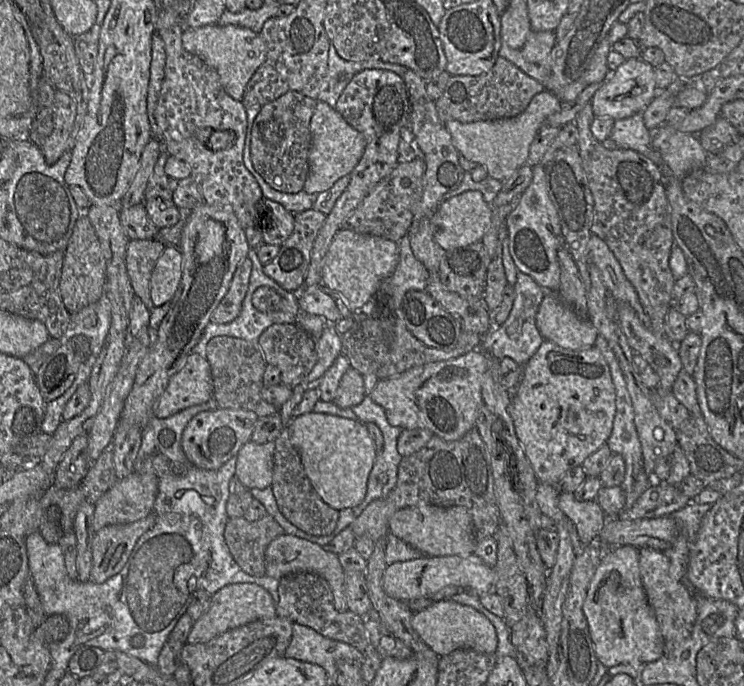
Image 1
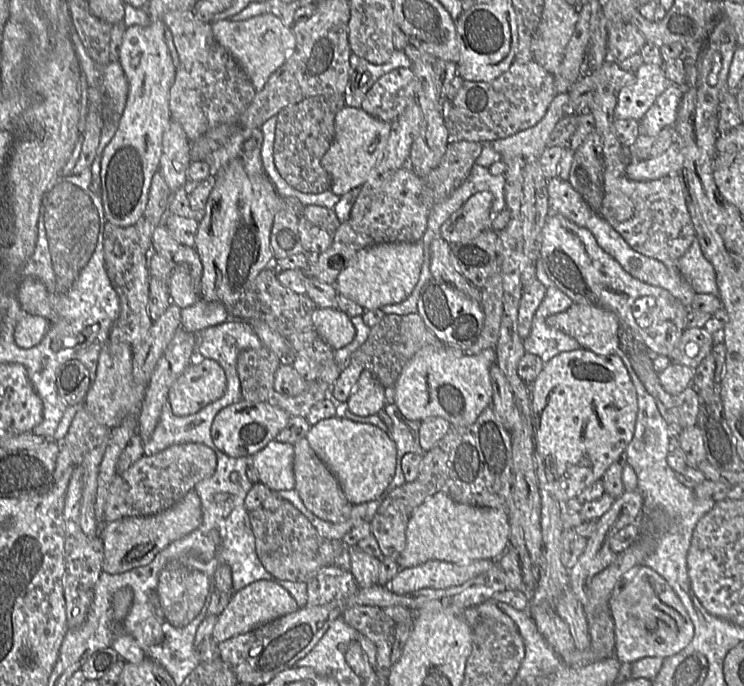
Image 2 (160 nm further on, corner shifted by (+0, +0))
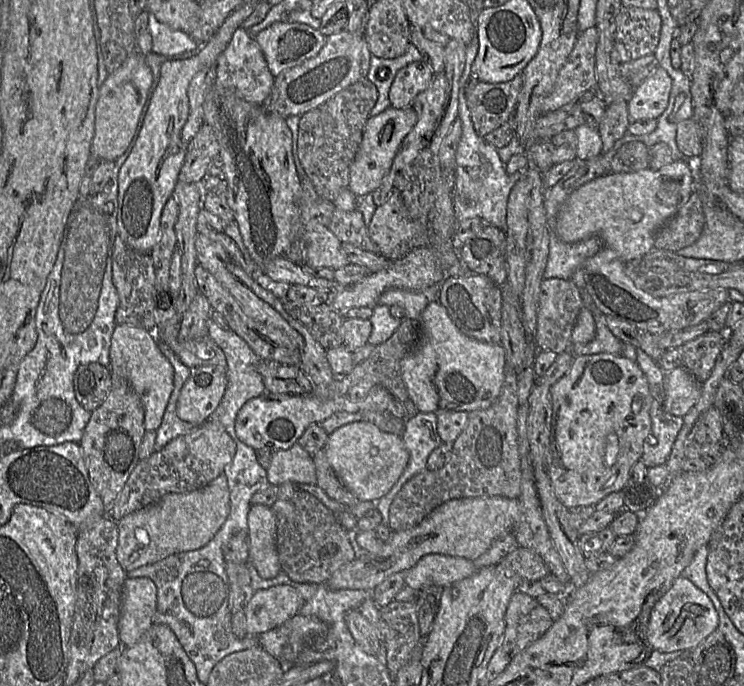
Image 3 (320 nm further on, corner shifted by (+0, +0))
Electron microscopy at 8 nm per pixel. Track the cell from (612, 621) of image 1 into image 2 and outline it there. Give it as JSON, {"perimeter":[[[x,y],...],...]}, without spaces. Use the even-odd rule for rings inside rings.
{"perimeter":[[[639,565],[630,570],[615,587],[608,603],[614,624],[614,657],[620,662],[634,662],[644,657],[667,658],[684,650],[694,636],[694,626],[687,611],[668,584],[655,570]]]}

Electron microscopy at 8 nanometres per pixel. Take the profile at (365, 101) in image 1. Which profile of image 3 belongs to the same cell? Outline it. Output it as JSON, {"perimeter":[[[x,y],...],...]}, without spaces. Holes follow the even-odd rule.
{"perimeter":[[[424,60],[410,63],[399,70],[389,89],[390,107],[412,108],[416,96],[430,85],[434,76],[431,66]]]}

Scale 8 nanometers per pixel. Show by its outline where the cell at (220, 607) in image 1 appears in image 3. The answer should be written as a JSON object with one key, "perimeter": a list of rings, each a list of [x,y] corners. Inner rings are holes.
{"perimeter":[[[290,585],[254,591],[244,606],[246,634],[258,636],[282,625],[299,613],[305,602]]]}

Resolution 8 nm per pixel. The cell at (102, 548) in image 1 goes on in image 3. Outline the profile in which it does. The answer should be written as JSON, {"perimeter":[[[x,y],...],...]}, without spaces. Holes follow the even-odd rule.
{"perimeter":[[[222,474],[206,486],[187,493],[169,493],[158,502],[131,512],[117,521],[117,560],[126,572],[155,563],[175,553],[205,546],[230,512],[227,478]]]}

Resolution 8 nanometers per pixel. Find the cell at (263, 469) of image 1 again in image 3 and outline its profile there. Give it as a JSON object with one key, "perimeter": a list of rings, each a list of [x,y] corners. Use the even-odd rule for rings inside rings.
{"perimeter":[[[295,444],[287,450],[275,451],[267,470],[268,482],[280,486],[286,482],[316,484],[312,455]]]}

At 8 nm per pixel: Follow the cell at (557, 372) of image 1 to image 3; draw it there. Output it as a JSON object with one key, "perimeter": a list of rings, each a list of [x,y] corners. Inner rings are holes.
{"perimeter":[[[605,352],[598,354],[578,355],[574,358],[568,372],[551,387],[550,395],[554,415],[551,427],[551,442],[549,446],[551,463],[547,472],[558,499],[568,509],[575,509],[581,506],[594,506],[608,494],[622,491],[630,478],[633,466],[641,458],[647,437],[651,434],[651,418],[649,412],[652,404],[652,396],[649,391],[647,378],[637,362],[621,354],[610,354]]]}

